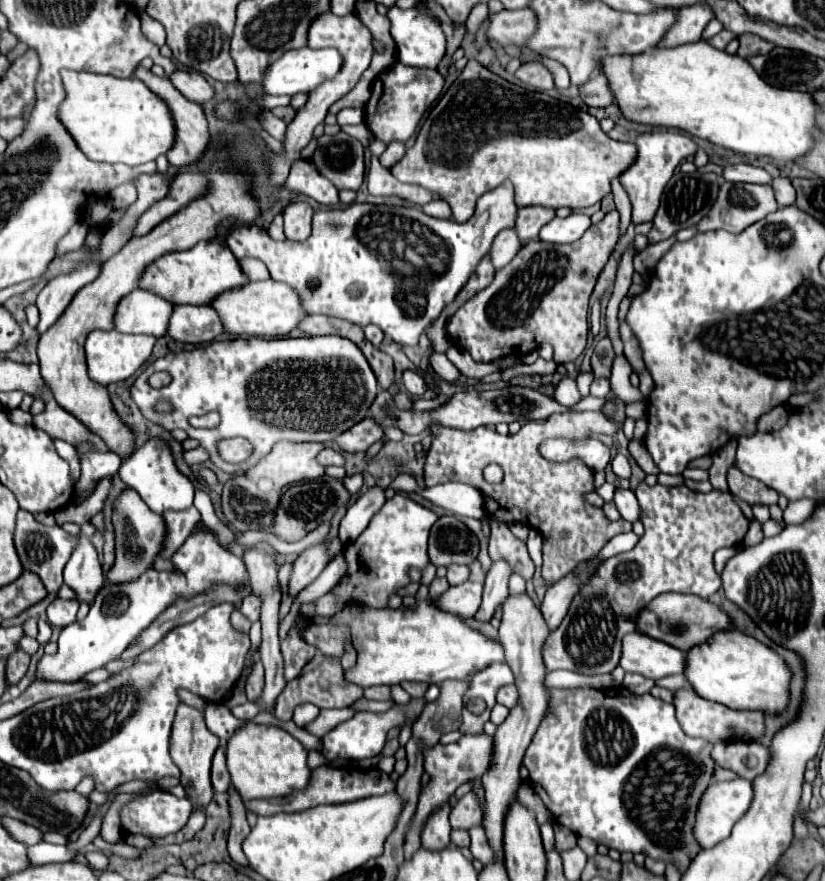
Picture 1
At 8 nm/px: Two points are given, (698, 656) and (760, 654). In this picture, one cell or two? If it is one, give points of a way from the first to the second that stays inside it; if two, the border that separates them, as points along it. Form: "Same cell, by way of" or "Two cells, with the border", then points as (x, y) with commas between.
Same cell, by way of (705, 668)

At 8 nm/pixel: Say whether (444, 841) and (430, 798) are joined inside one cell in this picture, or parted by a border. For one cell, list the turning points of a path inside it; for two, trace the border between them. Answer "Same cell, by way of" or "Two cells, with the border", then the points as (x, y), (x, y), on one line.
Two cells, with the border (422, 846), (421, 835), (425, 823), (427, 822), (427, 819), (429, 819), (429, 817), (437, 809), (440, 809), (443, 805), (451, 804)

